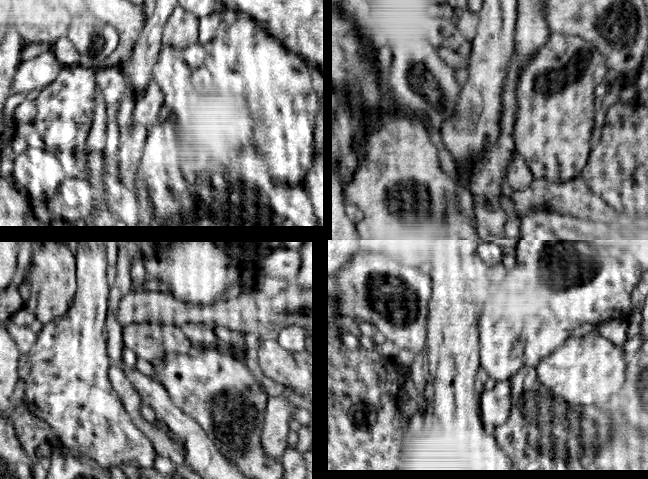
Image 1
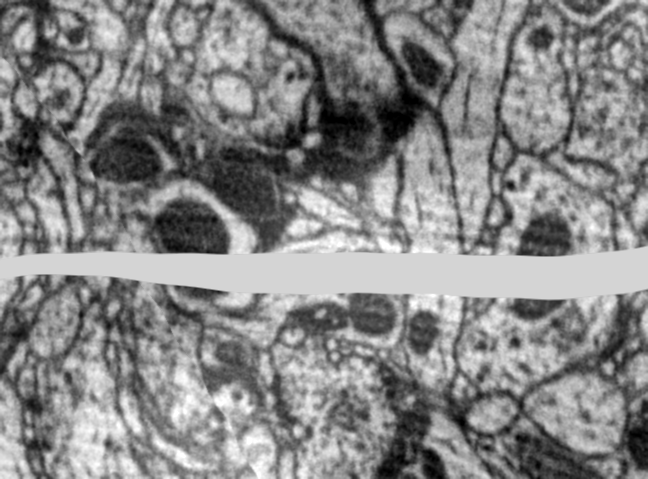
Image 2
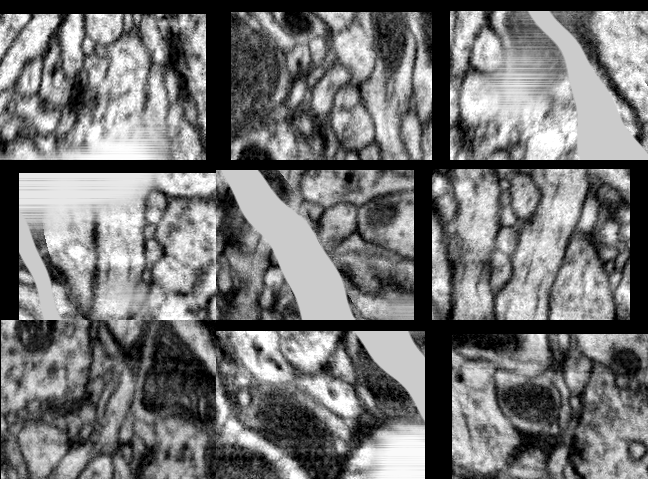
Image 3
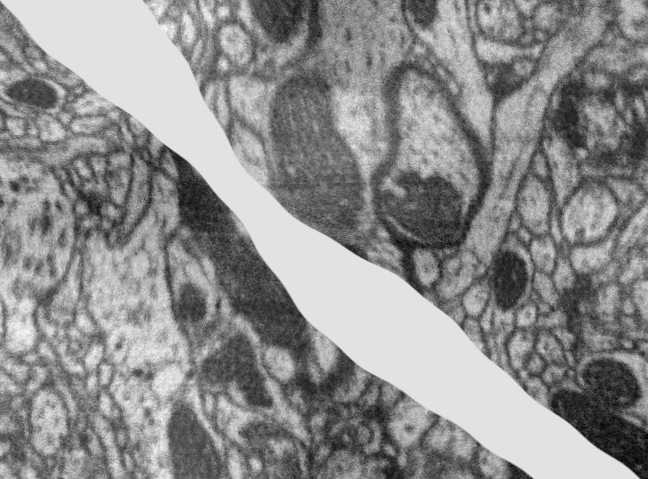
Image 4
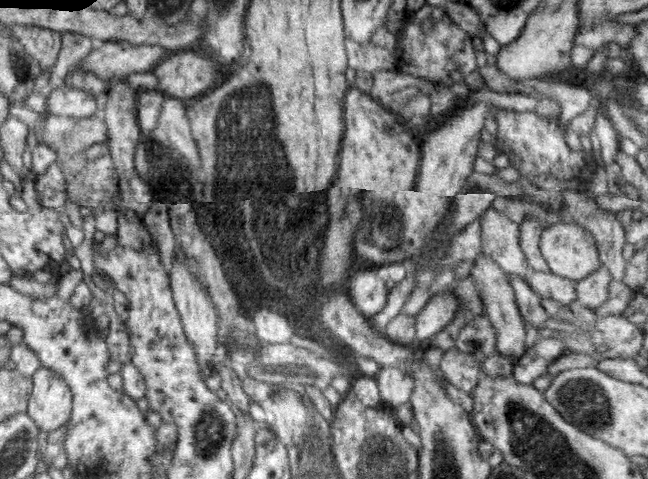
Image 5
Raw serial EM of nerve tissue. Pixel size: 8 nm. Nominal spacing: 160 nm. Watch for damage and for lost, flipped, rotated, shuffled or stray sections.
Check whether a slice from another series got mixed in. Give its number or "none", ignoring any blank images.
none

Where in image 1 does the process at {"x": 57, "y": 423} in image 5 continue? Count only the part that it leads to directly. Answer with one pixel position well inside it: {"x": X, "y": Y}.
{"x": 53, "y": 279}

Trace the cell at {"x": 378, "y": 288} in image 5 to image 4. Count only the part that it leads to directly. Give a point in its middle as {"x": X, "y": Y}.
{"x": 424, "y": 264}

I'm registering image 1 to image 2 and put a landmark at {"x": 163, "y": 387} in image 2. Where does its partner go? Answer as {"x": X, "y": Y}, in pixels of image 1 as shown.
{"x": 152, "y": 356}

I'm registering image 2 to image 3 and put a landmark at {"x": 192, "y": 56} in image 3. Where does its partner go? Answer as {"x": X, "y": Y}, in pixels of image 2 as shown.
{"x": 151, "y": 384}

